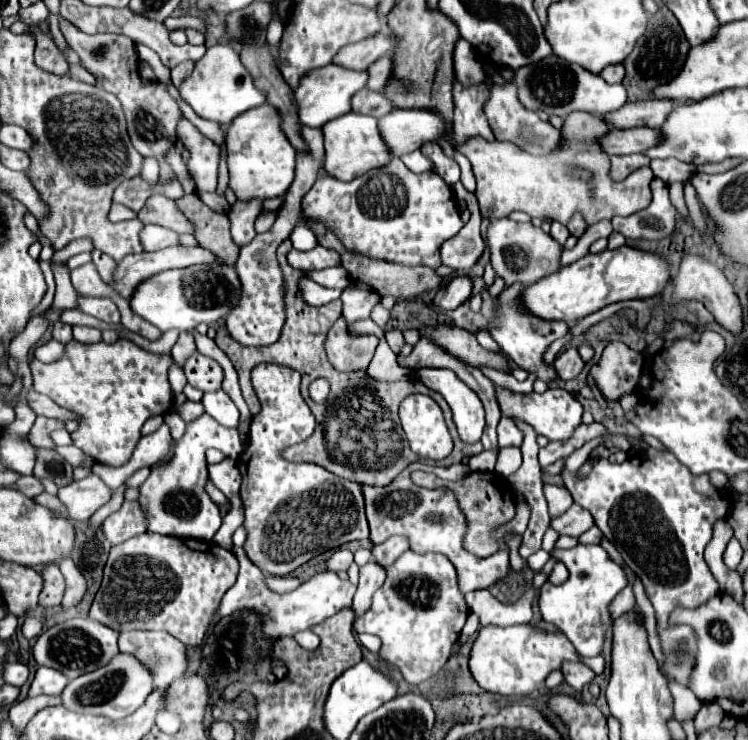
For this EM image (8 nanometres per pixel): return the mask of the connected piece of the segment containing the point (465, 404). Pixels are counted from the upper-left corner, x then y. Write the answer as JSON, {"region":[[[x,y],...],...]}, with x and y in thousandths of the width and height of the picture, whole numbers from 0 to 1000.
{"region":[[[561,497],[559,514],[580,530],[588,530],[604,554],[615,595],[636,600],[647,584],[647,551],[634,527],[628,527],[604,500]]]}

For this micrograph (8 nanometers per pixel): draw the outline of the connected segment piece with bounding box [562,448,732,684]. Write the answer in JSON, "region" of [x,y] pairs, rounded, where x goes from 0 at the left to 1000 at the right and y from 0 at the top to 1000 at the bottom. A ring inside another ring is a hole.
{"region":[[[864,605],[864,611],[832,627],[816,627],[810,619],[799,619],[791,624],[786,643],[751,638],[751,649],[767,678],[794,697],[797,711],[858,784],[877,824],[880,857],[890,884],[888,905],[909,924],[917,924],[930,886],[930,862],[920,846],[890,849],[890,838],[904,819],[928,822],[963,800],[941,757],[941,741],[952,730],[957,703],[973,700],[979,686],[976,668],[969,661],[955,659],[947,641],[925,643],[896,611],[877,605]]]}

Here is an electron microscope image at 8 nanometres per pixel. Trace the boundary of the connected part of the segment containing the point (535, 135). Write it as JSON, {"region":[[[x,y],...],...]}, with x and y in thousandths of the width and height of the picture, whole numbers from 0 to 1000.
{"region":[[[684,111],[676,114],[658,114],[652,124],[652,135],[647,141],[647,151],[652,159],[652,168],[663,184],[663,189],[679,189],[693,195],[698,203],[711,208],[733,208],[743,195],[749,192],[749,178],[735,168],[719,159],[719,154],[706,151],[701,141],[695,141],[693,119]]]}

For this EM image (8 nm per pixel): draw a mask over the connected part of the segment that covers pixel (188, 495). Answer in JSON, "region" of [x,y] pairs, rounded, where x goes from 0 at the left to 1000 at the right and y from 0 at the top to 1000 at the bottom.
{"region":[[[270,559],[267,565],[249,573],[246,589],[233,600],[230,619],[206,630],[195,651],[187,657],[184,678],[193,695],[198,695],[198,716],[235,727],[283,727],[291,719],[297,695],[275,665],[278,605],[294,608],[303,619],[318,622],[324,614],[318,578],[299,578],[289,573],[289,568],[283,568],[278,559]]]}

